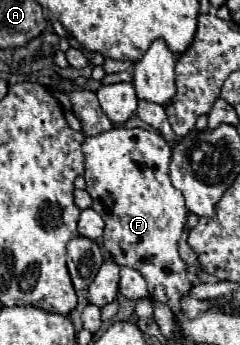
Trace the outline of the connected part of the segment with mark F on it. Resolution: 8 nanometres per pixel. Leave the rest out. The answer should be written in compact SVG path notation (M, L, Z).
M112 128L108 132L102 132L98 136L90 136L82 144L84 152L84 180L86 180L86 192L92 196L92 208L104 218L104 236L102 244L104 248L116 256L116 262L120 266L136 268L148 282L148 292L152 300L166 302L174 312L180 308L180 298L190 292L192 282L186 276L186 264L182 262L178 254L178 240L184 230L184 198L180 192L172 186L168 176L168 164L170 164L170 146L168 142L152 132L142 128Z

